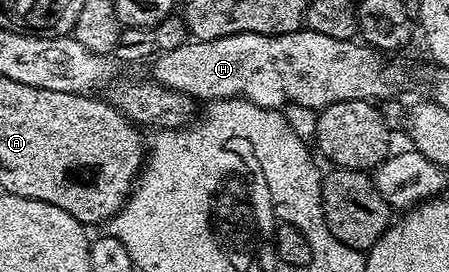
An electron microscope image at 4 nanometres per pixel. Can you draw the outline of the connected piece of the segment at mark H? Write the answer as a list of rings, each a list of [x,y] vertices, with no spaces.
[[[301,27],[295,33],[283,33],[267,37],[264,33],[239,33],[209,41],[189,40],[188,44],[169,53],[160,53],[151,62],[151,80],[165,85],[175,93],[185,93],[201,102],[220,101],[223,97],[243,97],[258,107],[283,110],[284,106],[301,105],[314,110],[343,101],[379,102],[386,97],[404,95],[410,83],[407,71],[394,61],[387,61],[383,52],[371,45],[353,39],[330,39],[330,35],[318,35],[313,29]]]

